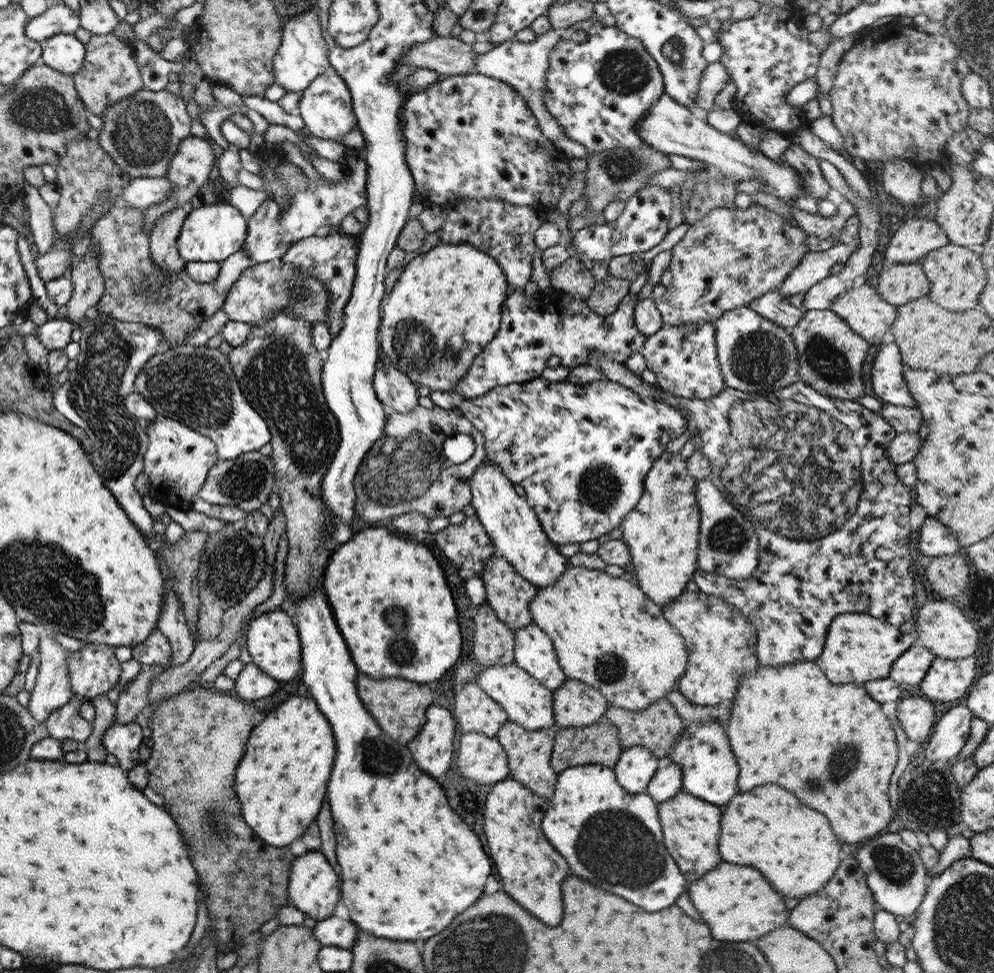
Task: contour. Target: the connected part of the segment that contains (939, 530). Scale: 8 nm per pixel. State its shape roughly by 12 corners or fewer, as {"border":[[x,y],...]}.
{"border":[[936,518],[918,528],[918,552],[928,557],[957,554],[954,533]]}

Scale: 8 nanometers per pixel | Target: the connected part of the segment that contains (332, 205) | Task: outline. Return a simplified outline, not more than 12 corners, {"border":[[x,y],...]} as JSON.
{"border":[[346,147],[343,180],[312,183],[289,161],[275,174],[284,208],[246,219],[251,263],[337,226],[365,206],[364,147]]}

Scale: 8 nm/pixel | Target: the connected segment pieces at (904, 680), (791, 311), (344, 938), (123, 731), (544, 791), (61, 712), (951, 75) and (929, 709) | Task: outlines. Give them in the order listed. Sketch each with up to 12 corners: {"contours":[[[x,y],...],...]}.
{"contours":[[[918,643],[893,661],[888,677],[917,686],[934,656]],[[777,289],[747,307],[787,331],[803,313]],[[334,915],[317,921],[312,935],[321,947],[349,952],[359,929]],[[113,721],[103,732],[103,749],[123,772],[139,764],[143,741],[134,722]],[[507,719],[495,738],[509,778],[546,800],[557,728],[528,731]],[[73,694],[45,720],[48,737],[81,745],[92,724],[81,718],[86,698]],[[943,32],[857,41],[826,92],[844,155],[937,164],[968,126]],[[905,698],[896,707],[901,730],[923,742],[932,733],[933,706]]]}

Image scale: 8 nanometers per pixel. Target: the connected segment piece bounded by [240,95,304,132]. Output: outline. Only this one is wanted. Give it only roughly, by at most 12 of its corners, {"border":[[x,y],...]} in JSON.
{"border":[[241,96],[268,124],[295,132],[304,128],[299,115],[287,114],[262,96]]}

